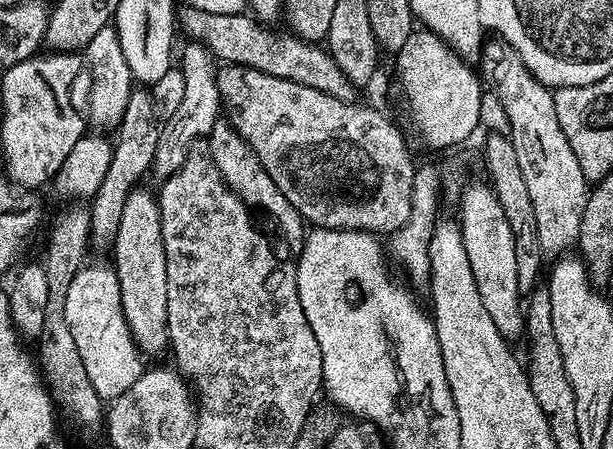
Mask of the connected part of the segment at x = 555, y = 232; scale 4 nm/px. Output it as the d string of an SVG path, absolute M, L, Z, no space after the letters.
M507 52L507 57L498 57L490 69L489 88L504 103L504 111L508 114L510 132L508 134L512 148L520 162L520 172L524 175L524 183L528 186L528 196L532 198L532 207L536 210L536 232L540 235L540 247L543 254L565 254L578 244L580 235L580 219L584 219L584 207L591 191L584 171L580 171L580 163L576 155L572 155L572 147L560 127L560 119L556 119L556 103L551 86L540 83L524 67L524 59L516 52Z

